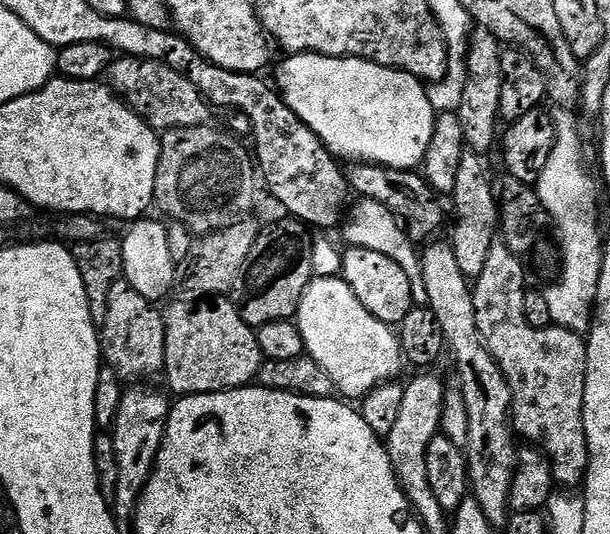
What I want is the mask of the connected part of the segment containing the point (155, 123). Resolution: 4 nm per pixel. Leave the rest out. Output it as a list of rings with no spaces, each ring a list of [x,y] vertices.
[[[117,56],[108,66],[106,84],[128,108],[148,122],[148,126],[157,131],[170,129],[189,129],[209,124],[213,120],[213,106],[178,71],[160,61],[151,61],[141,57]]]

